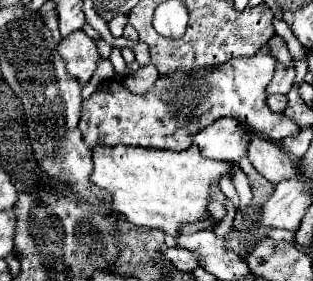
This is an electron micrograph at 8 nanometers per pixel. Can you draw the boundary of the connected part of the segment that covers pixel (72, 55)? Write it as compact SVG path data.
M75 31L67 39L63 39L59 43L59 53L67 63L67 71L77 77L81 85L87 85L97 69L97 63L101 61L97 43L83 31Z

